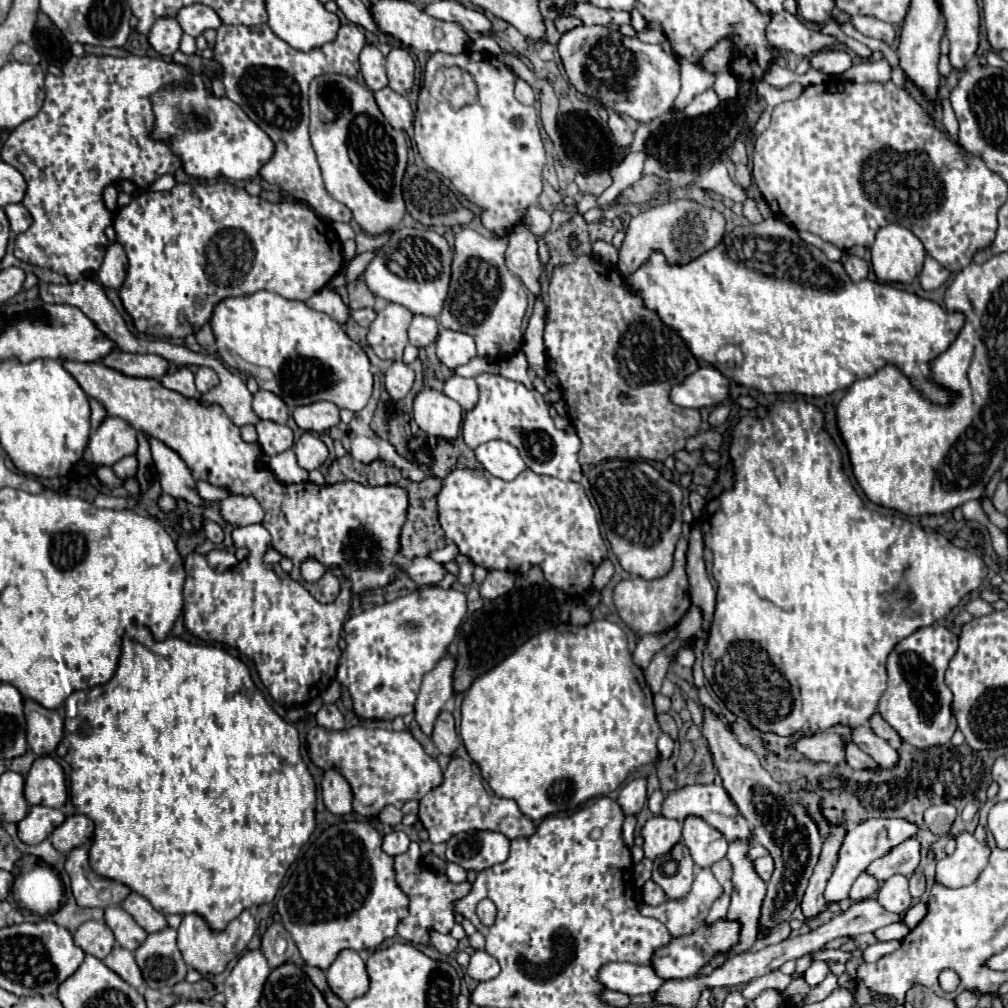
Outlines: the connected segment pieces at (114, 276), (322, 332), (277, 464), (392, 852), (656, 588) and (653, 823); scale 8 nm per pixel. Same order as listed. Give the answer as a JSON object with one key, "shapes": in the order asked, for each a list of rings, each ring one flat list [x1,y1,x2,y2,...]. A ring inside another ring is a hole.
{"shapes":[[[112,243,106,251,104,263,98,271,98,279,104,287,108,289,120,289,124,279,126,279,126,267,128,267,128,259,126,253,122,249,120,243]],[[256,291,242,297,226,297,214,307,210,325,216,339,216,351,222,361,228,367,236,369,240,375,254,377,260,389,278,395,290,409,316,401,332,401,340,409,360,411,372,395,370,361,364,349,354,343,334,319,330,319,326,313,310,309,302,301,290,301,270,291]],[[292,449,274,455,268,469,272,471,272,475,276,475,276,479,280,479,280,483,304,483,304,481,308,481,308,471,304,471,298,465]],[[392,831,382,837,382,851,388,853,390,857,404,853,408,849,408,845,410,845,410,839,404,831]],[[682,537,676,545,674,567,664,577,652,579,652,581,642,579,642,577,622,579,614,587,614,605,618,609,618,615,638,637,670,631,672,627,676,627,680,623,686,609,690,609,688,579,686,579,686,569,684,569,686,567,686,549,688,549,688,541]],[[652,817,644,823,644,827,640,829,640,835,644,837,644,855,648,859,656,859,658,855,668,853,682,835,682,827,678,821,674,819,666,819,666,817]]]}

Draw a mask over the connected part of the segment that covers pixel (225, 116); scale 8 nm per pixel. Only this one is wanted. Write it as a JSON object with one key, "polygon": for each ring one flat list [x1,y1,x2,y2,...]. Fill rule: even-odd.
{"polygon":[[188,73,188,79,184,83,156,91,156,95,152,95,152,107,154,107,154,127,150,131,150,137,154,141,170,141,170,147,174,155,180,159,184,173,194,179,216,179,216,177,226,177,232,181,254,179,260,167,274,155,272,139,236,103,232,103,228,97,216,97,212,91,208,91,202,77,198,75]]}

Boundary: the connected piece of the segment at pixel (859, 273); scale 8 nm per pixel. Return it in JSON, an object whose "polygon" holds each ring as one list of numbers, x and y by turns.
{"polygon":[[844,255,842,263,852,281,862,281,868,277,868,263,864,259,860,259,856,255]]}

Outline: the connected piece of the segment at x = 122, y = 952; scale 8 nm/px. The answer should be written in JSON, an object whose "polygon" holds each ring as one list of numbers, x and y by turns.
{"polygon":[[116,945,116,947,110,951,110,955,104,959,104,963,106,963,112,971,116,971,116,973,118,973,126,983,130,983,132,987,138,989,140,985,144,985,142,973,140,973,140,969,138,969,138,965,136,965,136,959,134,959,134,953,132,953,132,951]]}

